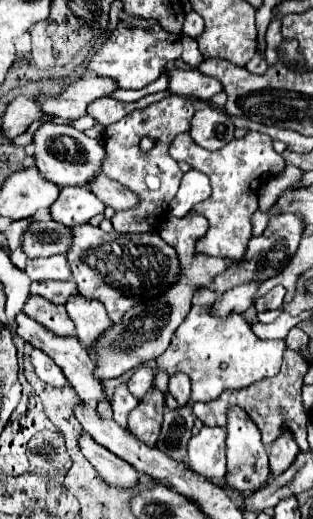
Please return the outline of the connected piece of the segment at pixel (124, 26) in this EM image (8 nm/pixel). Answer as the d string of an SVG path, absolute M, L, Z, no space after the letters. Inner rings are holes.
M126 16L118 22L116 30L100 44L98 52L86 62L86 70L102 76L112 78L118 88L144 88L162 74L162 70L174 64L176 58L182 54L182 42L178 34L170 34L158 26L156 20L142 20L134 16Z

